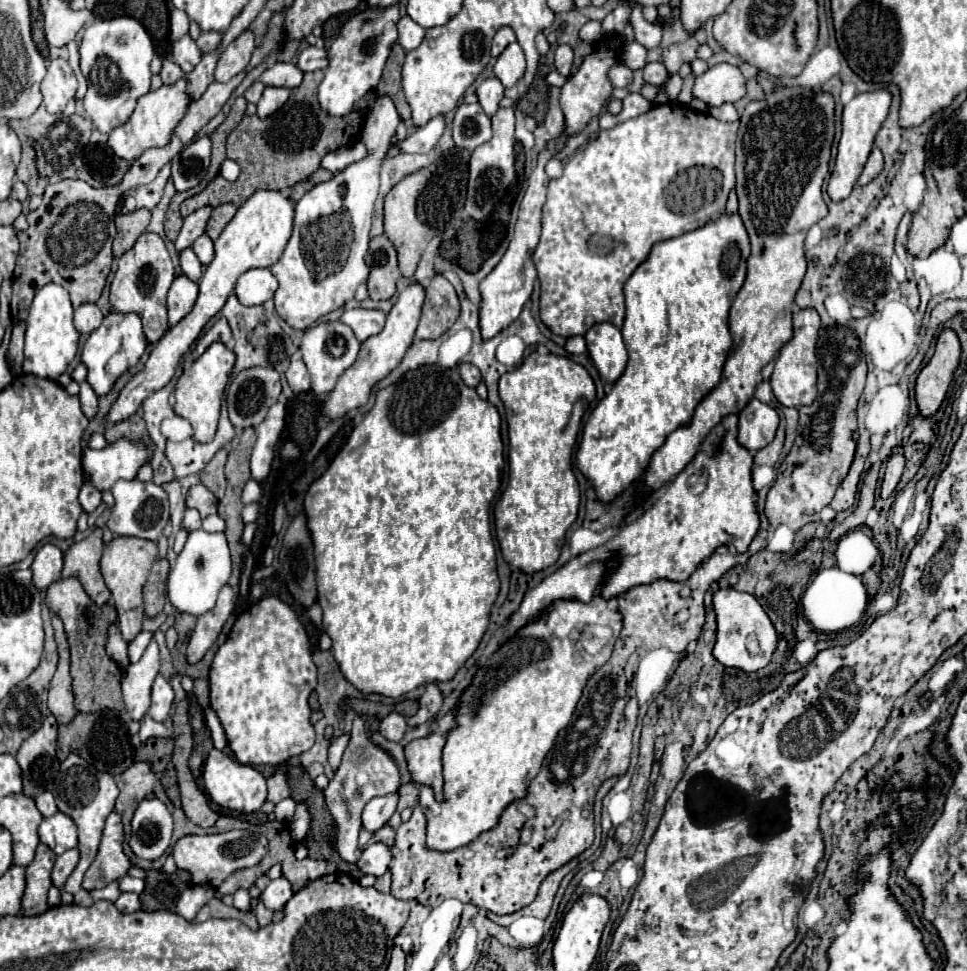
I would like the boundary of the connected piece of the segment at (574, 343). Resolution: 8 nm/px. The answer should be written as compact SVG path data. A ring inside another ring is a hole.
M575 335L575 337L569 337L567 343L565 343L565 349L571 353L571 355L581 355L587 351L587 345L585 345L585 339L581 335Z

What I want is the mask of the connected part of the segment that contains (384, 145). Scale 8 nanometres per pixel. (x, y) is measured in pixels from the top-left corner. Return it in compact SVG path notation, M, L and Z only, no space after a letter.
M377 97L373 111L365 119L363 141L369 157L339 171L333 179L315 185L295 207L293 235L271 273L279 281L275 293L277 315L293 329L307 329L319 317L341 309L353 299L357 287L367 281L369 269L363 261L369 249L369 229L373 205L379 191L379 167L391 145L399 123L399 113L389 97Z

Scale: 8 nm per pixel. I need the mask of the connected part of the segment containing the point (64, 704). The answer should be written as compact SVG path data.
M53 615L53 629L55 629L57 649L59 649L59 667L57 667L57 673L51 681L47 707L59 723L69 723L75 717L71 675L69 675L69 645L67 645L67 637L63 631L63 623L57 615Z

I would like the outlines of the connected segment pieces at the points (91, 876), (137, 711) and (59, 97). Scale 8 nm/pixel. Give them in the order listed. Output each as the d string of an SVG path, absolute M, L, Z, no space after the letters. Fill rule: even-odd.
M113 811L107 817L99 853L97 853L95 861L91 863L91 867L87 869L85 879L83 879L83 887L87 891L101 889L101 887L109 885L111 881L121 879L131 869L131 861L123 851L123 839L125 839L125 835L123 835L121 817Z
M151 639L141 661L129 665L121 677L125 707L133 721L141 721L141 717L147 713L151 705L151 685L157 673L159 673L159 647L157 641Z
M55 59L49 63L47 75L41 83L43 103L49 113L63 113L65 105L75 97L77 77L65 59Z

